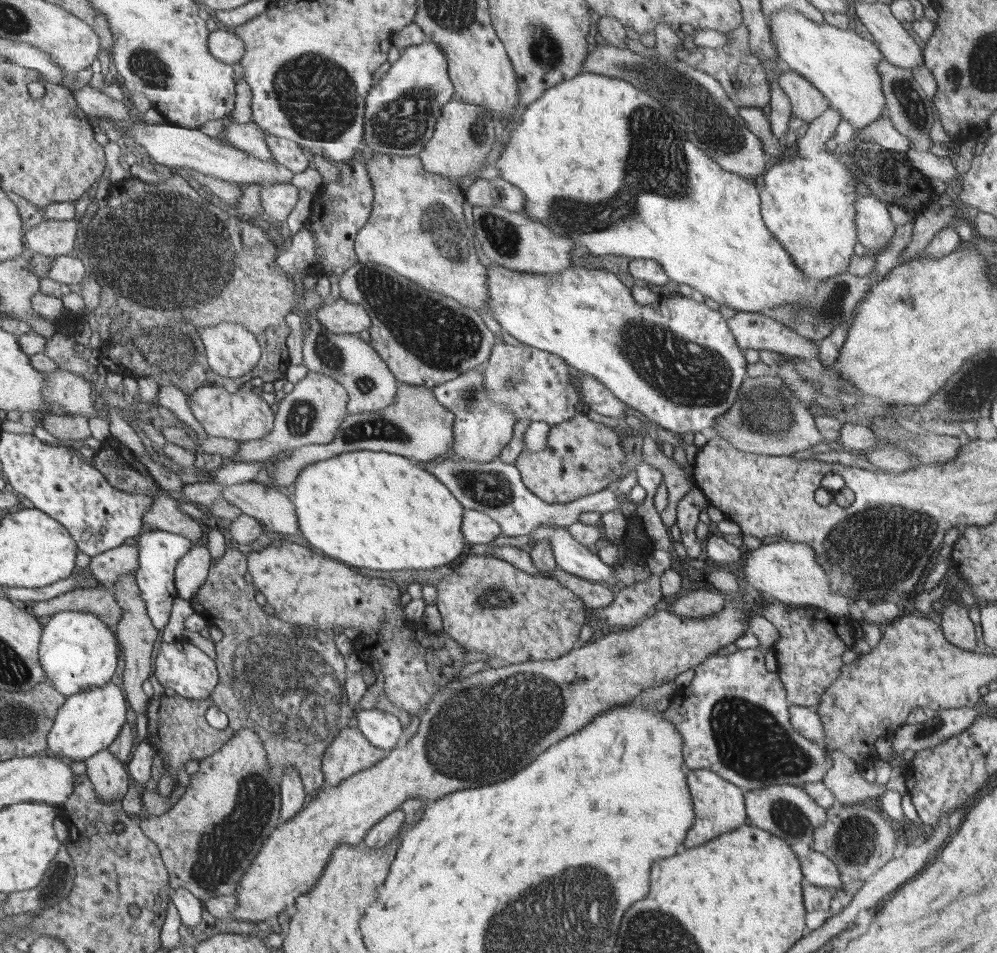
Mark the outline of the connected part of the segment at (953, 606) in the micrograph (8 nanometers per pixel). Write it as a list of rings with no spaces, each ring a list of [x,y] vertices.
[[[961,601],[950,603],[943,609],[941,627],[948,642],[962,650],[975,651],[976,633],[968,612]]]

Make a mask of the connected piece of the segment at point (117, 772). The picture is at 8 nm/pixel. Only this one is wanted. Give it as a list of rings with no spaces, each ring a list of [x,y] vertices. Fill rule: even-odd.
[[[110,751],[97,752],[85,760],[87,778],[93,784],[98,798],[104,803],[120,800],[128,792],[130,773]]]

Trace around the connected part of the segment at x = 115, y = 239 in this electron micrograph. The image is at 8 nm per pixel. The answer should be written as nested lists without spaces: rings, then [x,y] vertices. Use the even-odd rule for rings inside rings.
[[[172,176],[158,186],[144,184],[138,178],[110,184],[105,196],[106,206],[96,211],[88,229],[86,244],[82,245],[86,246],[88,272],[96,275],[98,284],[102,287],[101,302],[90,314],[85,308],[79,317],[65,313],[66,317],[62,321],[72,326],[89,315],[91,330],[102,336],[102,354],[97,357],[98,361],[112,372],[135,377],[139,398],[147,403],[156,400],[161,386],[165,384],[176,384],[187,396],[196,388],[214,384],[208,382],[216,380],[216,376],[208,372],[210,364],[207,362],[208,353],[202,332],[218,323],[243,324],[259,340],[262,364],[257,365],[250,376],[259,376],[264,382],[273,382],[286,377],[288,366],[292,364],[292,348],[288,348],[288,340],[292,340],[292,332],[296,332],[296,328],[288,324],[288,316],[292,316],[294,308],[299,309],[303,296],[294,288],[290,274],[284,272],[284,267],[279,264],[279,257],[287,244],[274,244],[266,236],[266,230],[252,226],[252,221],[249,220],[234,220],[232,230],[232,216],[224,212],[224,208],[216,208],[216,204],[212,204],[208,196],[200,196],[200,192],[196,192],[196,186],[194,184],[192,188],[192,184],[188,184],[188,180],[180,176]],[[122,313],[131,316],[129,324],[125,324],[123,330],[111,334],[110,324]]]

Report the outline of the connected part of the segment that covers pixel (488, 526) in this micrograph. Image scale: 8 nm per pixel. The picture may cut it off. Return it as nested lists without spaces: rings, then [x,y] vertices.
[[[464,510],[462,527],[460,527],[468,544],[488,544],[500,536],[503,530],[498,526],[496,520],[492,520],[486,514]]]

